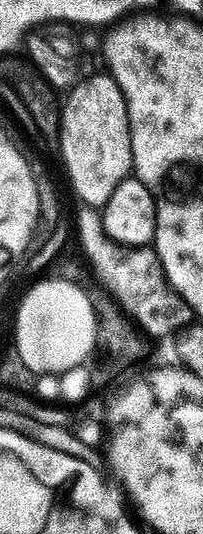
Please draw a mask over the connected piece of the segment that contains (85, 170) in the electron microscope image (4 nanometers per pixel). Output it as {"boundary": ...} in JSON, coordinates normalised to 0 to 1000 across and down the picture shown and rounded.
{"boundary":[[[542,137],[394,146],[325,178],[300,193],[310,217],[281,270],[281,281],[310,288],[305,318],[355,335],[350,358],[394,373],[384,378],[498,391],[557,369],[557,354],[655,320],[626,185]]]}

